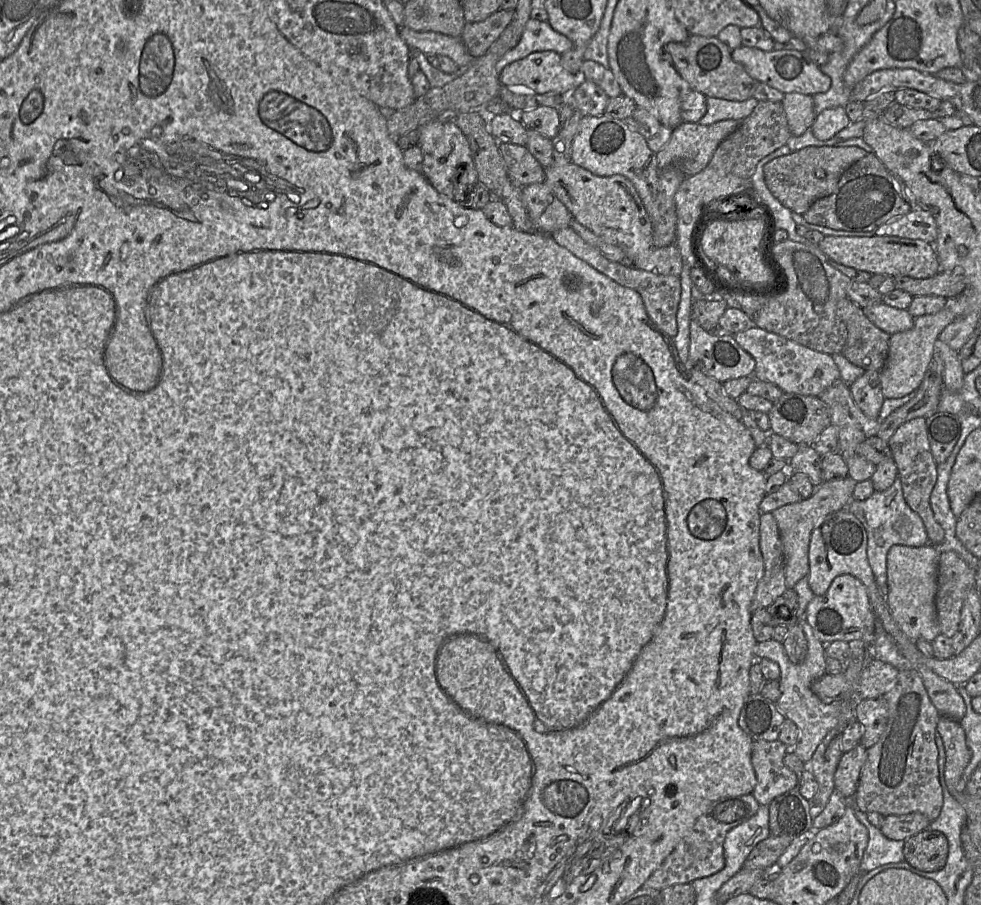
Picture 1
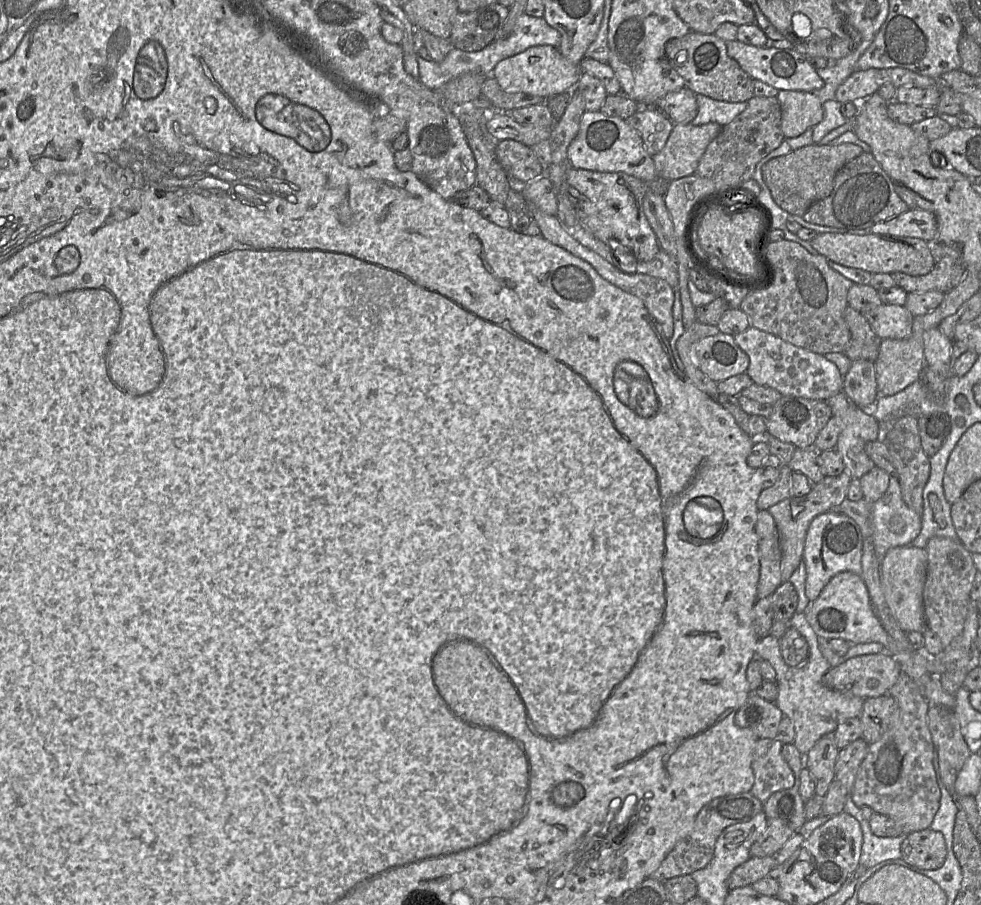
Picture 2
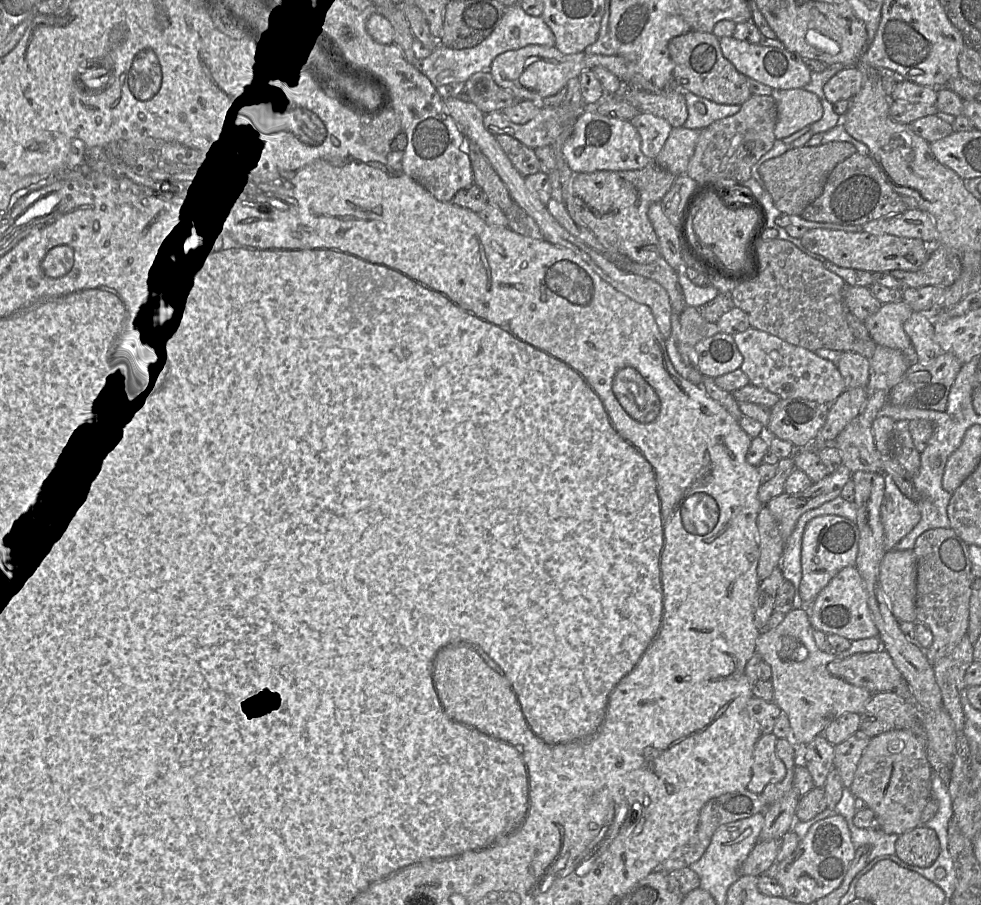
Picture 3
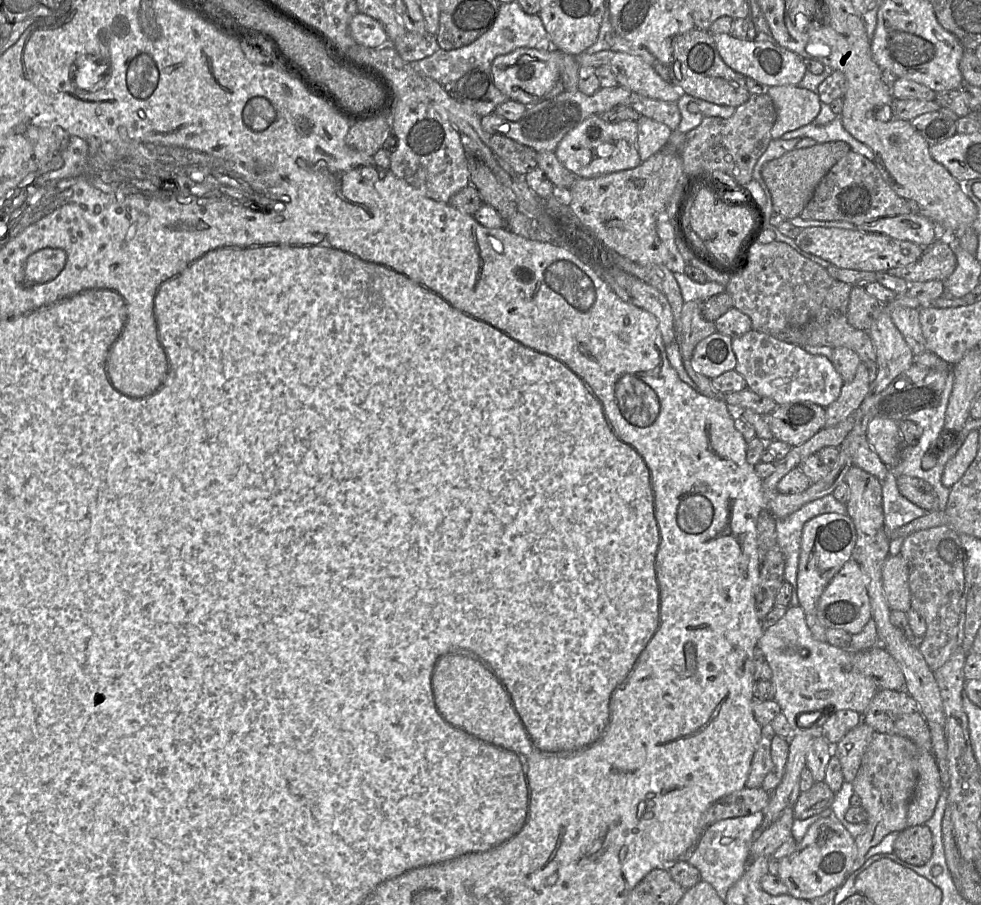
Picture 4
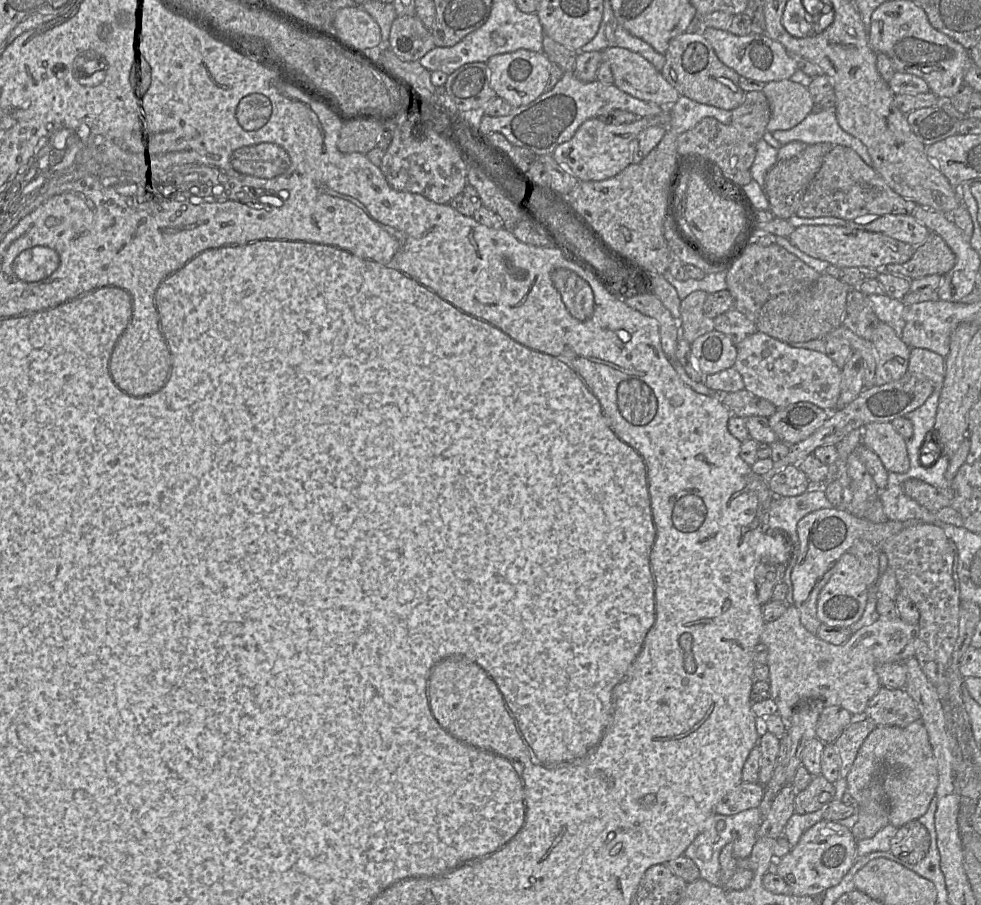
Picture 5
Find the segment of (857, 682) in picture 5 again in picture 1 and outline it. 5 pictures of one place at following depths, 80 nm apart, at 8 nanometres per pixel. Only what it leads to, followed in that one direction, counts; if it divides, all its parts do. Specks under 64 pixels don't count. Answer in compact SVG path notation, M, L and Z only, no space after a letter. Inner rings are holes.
M804 619L798 621L801 624L808 643L808 651L804 661L800 664L792 663L783 647L783 644L775 639L757 642L754 646L756 660L767 658L776 662L780 667L780 686L781 696L776 702L776 706L785 718L795 723L799 730L799 739L797 744L791 748L795 754L809 765L812 756L830 730L836 727L842 714L842 701L832 703L822 702L812 691L811 684L814 680L823 676L826 671L826 653L825 644L823 644L815 635Z

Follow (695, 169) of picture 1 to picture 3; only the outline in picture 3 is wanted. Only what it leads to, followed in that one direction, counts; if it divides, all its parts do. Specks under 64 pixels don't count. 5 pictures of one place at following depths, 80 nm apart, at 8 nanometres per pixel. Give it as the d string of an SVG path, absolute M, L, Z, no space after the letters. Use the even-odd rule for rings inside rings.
M684 126L672 127L663 148L652 161L676 176L686 174L688 163L694 154L701 130Z

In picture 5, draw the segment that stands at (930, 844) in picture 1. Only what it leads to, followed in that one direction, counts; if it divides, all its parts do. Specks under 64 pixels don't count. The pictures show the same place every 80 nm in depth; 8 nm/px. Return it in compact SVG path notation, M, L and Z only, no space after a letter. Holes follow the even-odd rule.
M913 820L898 828L890 852L904 862L918 864L928 854L930 844L927 828L919 820Z

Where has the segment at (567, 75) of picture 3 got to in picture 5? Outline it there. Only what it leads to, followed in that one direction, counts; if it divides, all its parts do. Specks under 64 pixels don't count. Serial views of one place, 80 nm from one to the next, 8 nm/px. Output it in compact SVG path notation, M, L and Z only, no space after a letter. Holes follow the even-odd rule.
M621 47L602 52L602 61L610 65L614 85L623 92L657 105L669 107L681 96L660 71L640 54ZM517 50L495 55L486 64L490 70L491 88L513 108L531 103L546 91L551 62L543 52Z

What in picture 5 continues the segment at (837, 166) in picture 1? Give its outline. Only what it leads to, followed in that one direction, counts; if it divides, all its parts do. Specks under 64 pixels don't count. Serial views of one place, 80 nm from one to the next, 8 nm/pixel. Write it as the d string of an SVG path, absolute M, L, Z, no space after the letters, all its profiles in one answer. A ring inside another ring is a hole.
M825 142L808 145L798 155L786 160L778 160L768 170L765 177L764 192L769 202L769 209L776 218L788 220L791 216L796 215L810 182L821 168L824 157L833 146L833 144Z

